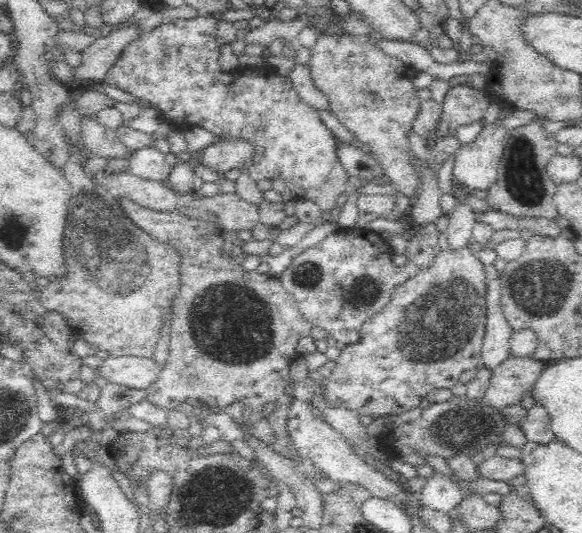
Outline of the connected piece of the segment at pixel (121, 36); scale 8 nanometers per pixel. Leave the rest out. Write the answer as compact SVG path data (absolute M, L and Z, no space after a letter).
M136 25L124 26L91 43L80 52L81 61L77 67L72 68L72 77L77 81L100 82L103 75L118 59L119 52L138 35L139 31L140 27Z

